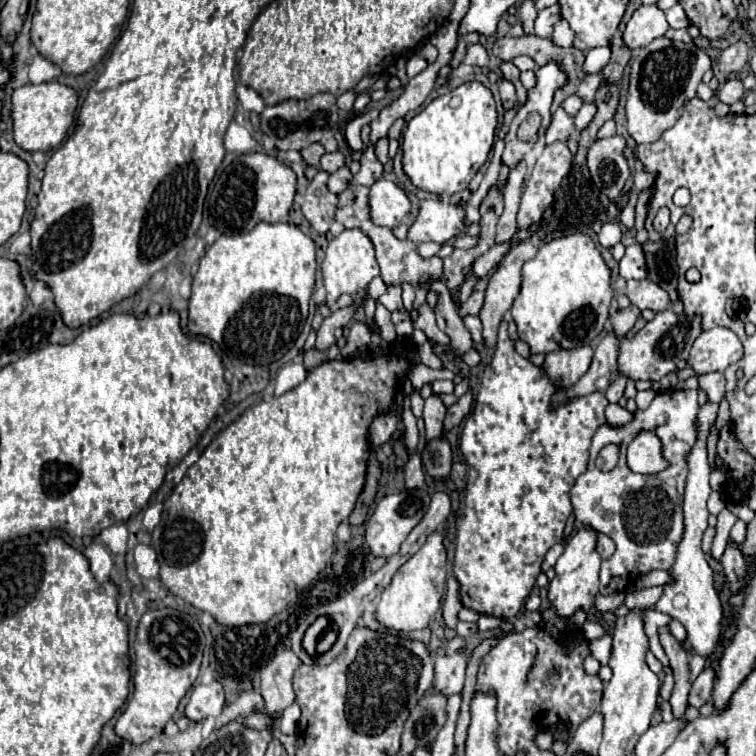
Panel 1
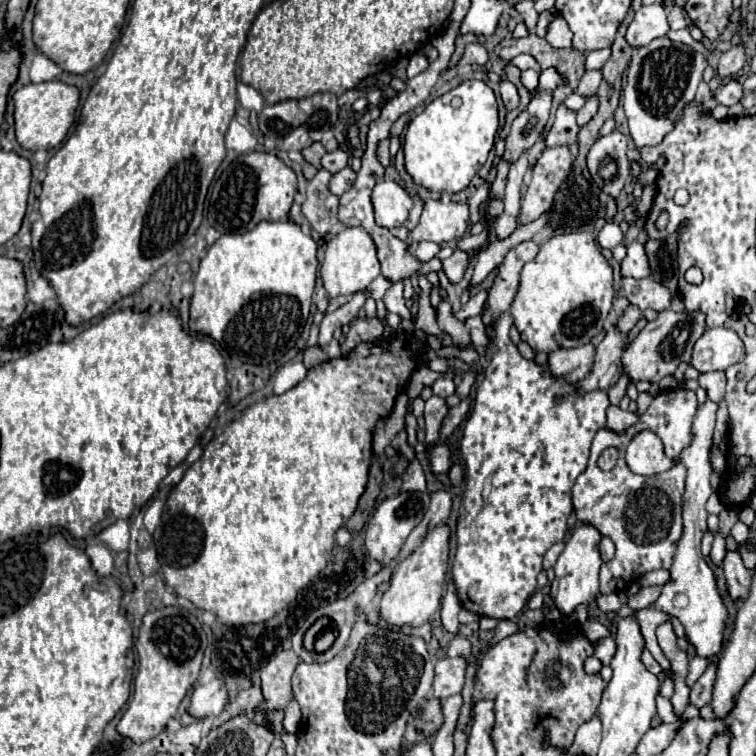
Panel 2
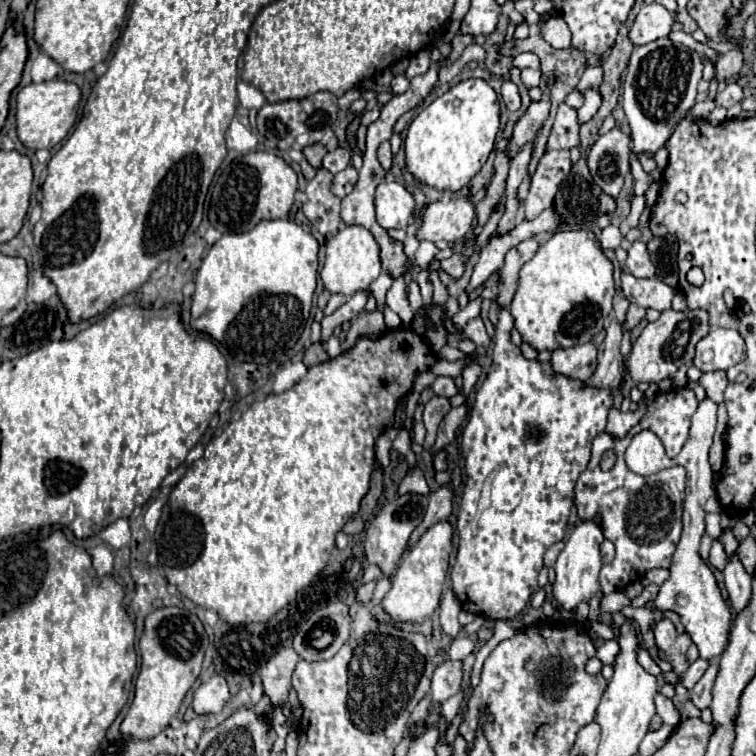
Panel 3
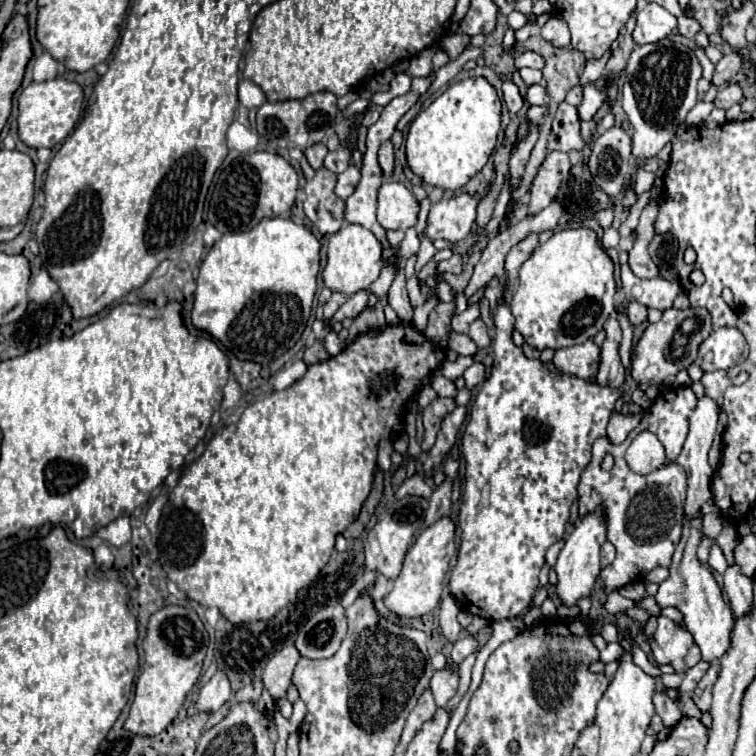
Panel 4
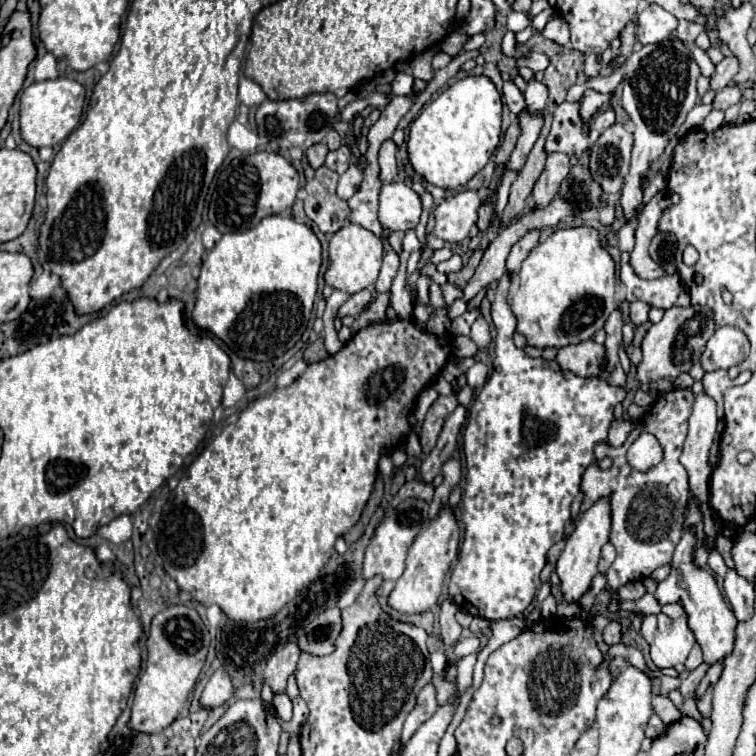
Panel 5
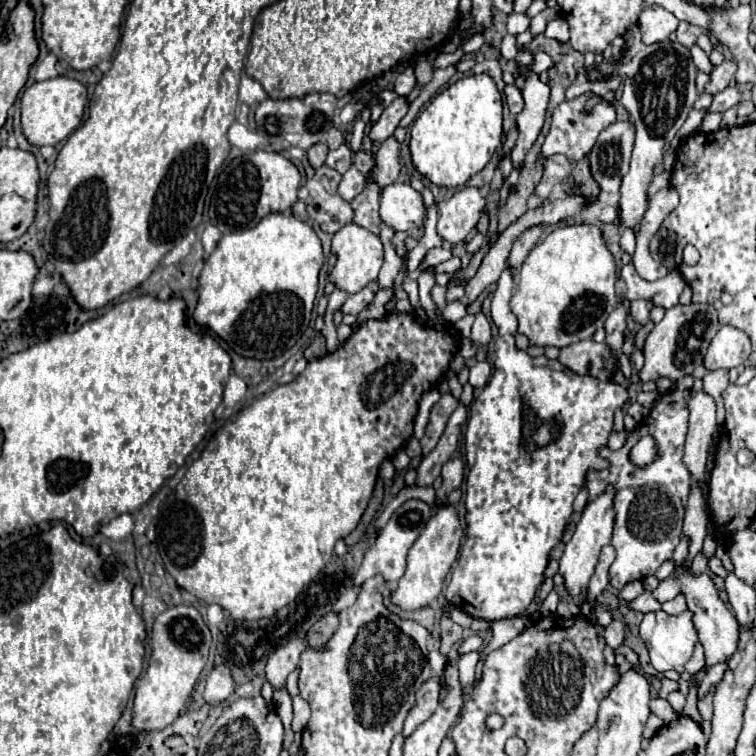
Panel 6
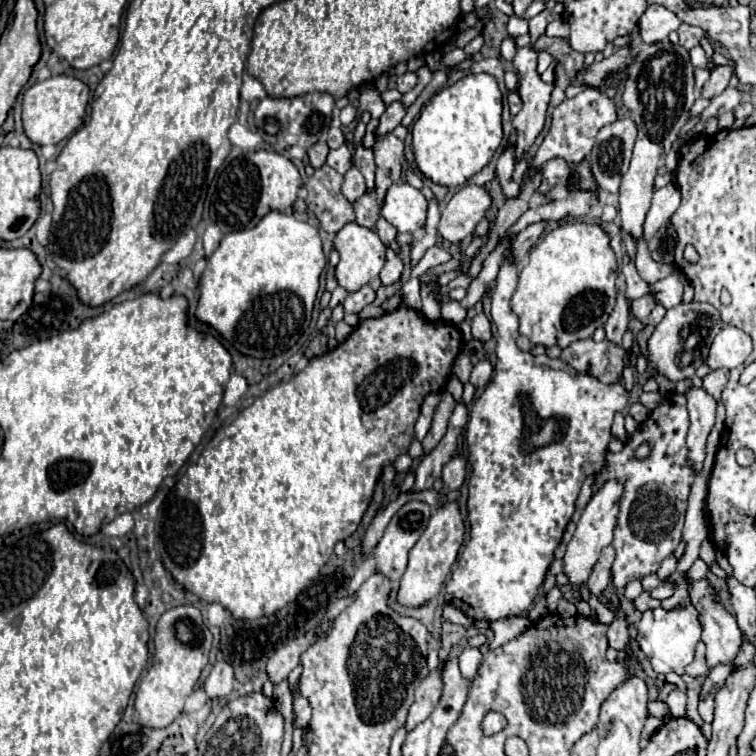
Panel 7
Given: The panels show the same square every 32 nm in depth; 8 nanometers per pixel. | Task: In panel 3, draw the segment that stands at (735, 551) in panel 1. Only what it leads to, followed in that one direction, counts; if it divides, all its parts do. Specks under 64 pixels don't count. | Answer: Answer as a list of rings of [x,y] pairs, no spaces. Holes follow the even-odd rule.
[[[736,554],[728,556],[726,568],[724,568],[724,582],[726,582],[728,596],[732,600],[732,606],[736,608],[736,612],[740,612],[740,608],[748,604],[748,596],[752,594],[752,574],[744,570]]]

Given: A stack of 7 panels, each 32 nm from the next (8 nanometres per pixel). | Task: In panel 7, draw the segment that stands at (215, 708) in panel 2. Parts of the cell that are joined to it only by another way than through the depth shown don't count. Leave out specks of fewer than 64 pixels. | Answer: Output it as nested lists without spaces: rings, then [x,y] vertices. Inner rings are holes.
[[[224,660],[216,662],[204,682],[204,690],[210,700],[224,700],[234,692],[234,672]]]

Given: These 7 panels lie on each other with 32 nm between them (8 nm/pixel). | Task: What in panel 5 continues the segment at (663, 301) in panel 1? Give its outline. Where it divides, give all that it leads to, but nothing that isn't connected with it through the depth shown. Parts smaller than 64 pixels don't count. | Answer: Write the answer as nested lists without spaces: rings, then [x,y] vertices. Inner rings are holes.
[[[630,264],[622,266],[620,272],[620,280],[626,288],[626,300],[634,302],[634,300],[642,300],[652,308],[662,308],[668,310],[676,304],[678,294],[682,292],[682,282],[680,276],[664,276],[664,278],[656,278],[656,280],[642,280],[634,274]]]

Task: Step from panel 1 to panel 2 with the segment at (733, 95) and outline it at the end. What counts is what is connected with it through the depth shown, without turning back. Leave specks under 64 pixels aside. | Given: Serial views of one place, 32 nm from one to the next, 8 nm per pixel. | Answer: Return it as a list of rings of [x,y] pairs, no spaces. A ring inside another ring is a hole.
[[[728,80],[722,88],[716,90],[714,98],[716,98],[718,104],[732,106],[732,104],[736,104],[736,102],[742,100],[742,84],[738,80]]]

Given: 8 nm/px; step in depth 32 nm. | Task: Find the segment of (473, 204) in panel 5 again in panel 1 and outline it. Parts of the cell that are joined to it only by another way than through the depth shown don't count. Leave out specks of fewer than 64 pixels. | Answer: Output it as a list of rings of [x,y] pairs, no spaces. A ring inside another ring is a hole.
[[[422,200],[420,202],[420,210],[414,218],[414,224],[408,228],[408,240],[420,244],[420,242],[436,242],[436,244],[444,244],[450,238],[456,238],[458,232],[464,230],[464,208],[462,206],[450,206],[442,200]]]

